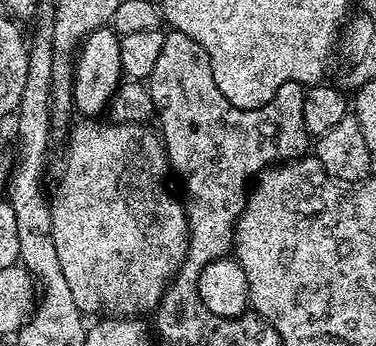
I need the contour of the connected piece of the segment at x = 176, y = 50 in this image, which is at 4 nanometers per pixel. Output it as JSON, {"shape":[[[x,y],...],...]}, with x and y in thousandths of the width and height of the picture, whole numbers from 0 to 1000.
{"shape":[[[457,87],[439,95],[431,150],[410,182],[410,208],[388,228],[388,246],[412,338],[426,338],[420,376],[447,445],[447,477],[465,500],[468,491],[479,500],[489,549],[500,558],[484,572],[489,621],[500,630],[500,676],[521,676],[521,705],[532,705],[532,676],[606,676],[606,662],[628,662],[628,642],[660,587],[665,529],[694,491],[806,457],[822,442],[824,390],[814,382],[814,358],[803,358],[811,251],[793,237],[763,237],[697,312],[622,312],[601,277],[580,266],[580,243],[569,243],[569,208],[559,208],[559,162],[548,162],[548,139],[484,92]]]}

